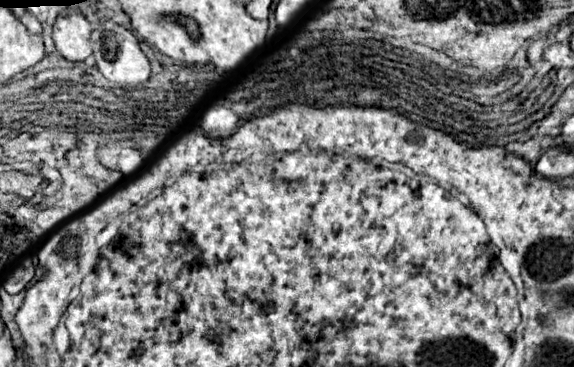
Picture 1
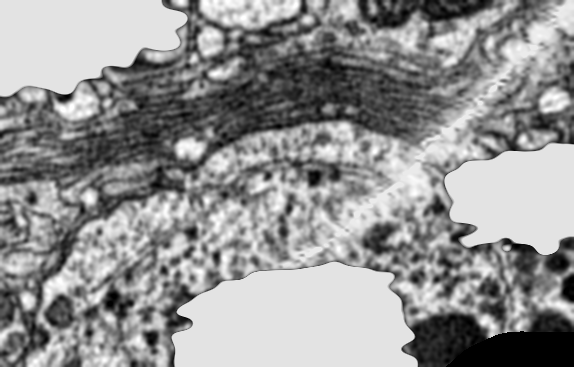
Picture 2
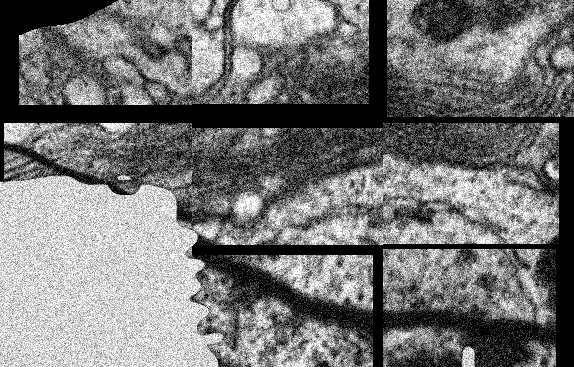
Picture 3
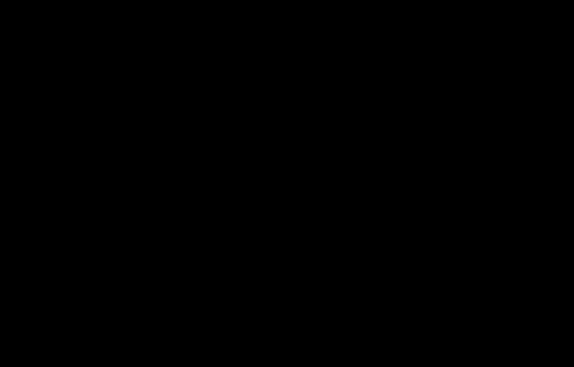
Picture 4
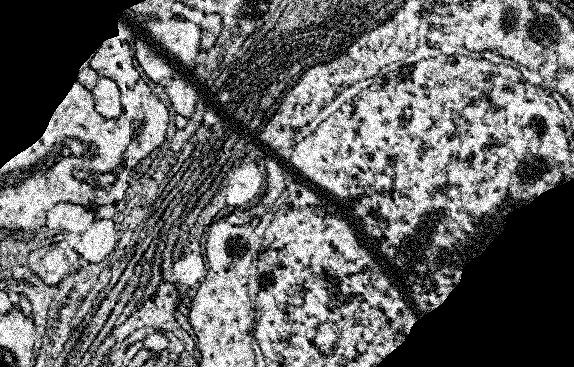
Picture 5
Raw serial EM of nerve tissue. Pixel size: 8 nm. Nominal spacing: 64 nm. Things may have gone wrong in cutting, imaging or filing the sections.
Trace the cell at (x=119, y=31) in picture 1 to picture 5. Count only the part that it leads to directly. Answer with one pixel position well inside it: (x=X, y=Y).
(x=96, y=244)

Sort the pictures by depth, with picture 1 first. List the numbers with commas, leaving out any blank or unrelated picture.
1, 2, 3, 5

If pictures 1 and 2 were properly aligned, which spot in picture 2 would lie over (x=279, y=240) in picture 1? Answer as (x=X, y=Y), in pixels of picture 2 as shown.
(x=253, y=255)

